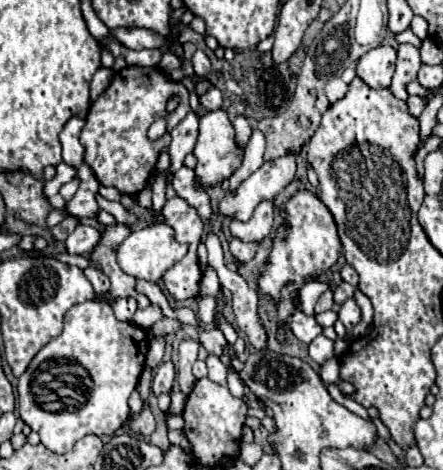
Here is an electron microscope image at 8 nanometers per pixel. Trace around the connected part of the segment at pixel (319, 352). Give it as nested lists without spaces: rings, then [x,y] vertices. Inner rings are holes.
[[[318,335],[312,343],[310,343],[310,357],[316,363],[322,363],[324,359],[334,357],[334,341],[326,339],[324,335]]]

